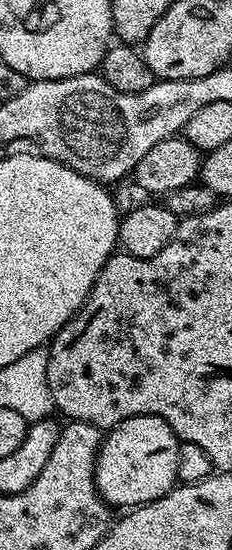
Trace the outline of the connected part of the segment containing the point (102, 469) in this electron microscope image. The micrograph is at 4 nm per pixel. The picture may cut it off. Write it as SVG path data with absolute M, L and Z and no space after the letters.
M153 414L134 416L125 422L119 422L103 435L100 451L96 457L96 487L109 507L124 506L135 508L148 502L166 496L178 482L178 448L181 441L175 432L162 420Z

